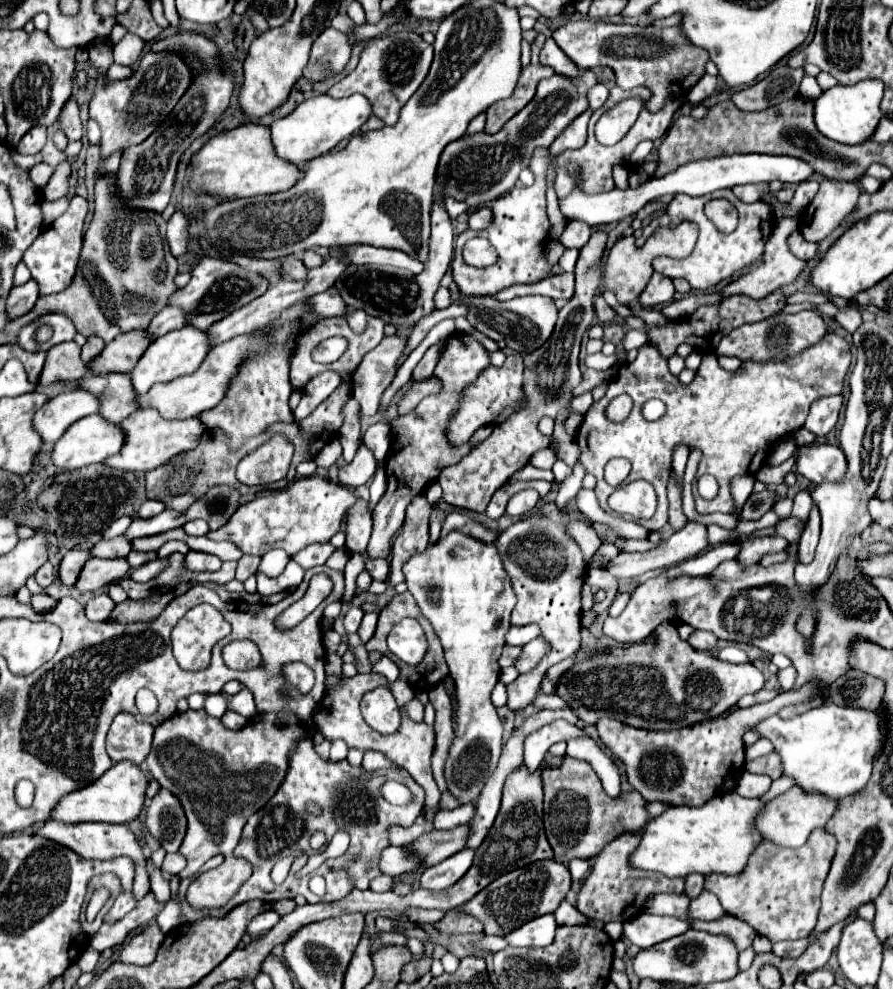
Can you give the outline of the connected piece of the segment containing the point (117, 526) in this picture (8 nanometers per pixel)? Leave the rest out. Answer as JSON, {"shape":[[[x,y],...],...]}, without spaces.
{"shape":[[[121,516],[119,520],[115,520],[111,526],[109,526],[109,530],[103,534],[105,538],[115,538],[115,536],[121,536],[125,530],[127,530],[127,526],[131,524],[131,516]]]}

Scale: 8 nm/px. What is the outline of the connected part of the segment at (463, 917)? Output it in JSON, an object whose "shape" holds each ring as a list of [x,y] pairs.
{"shape":[[[449,910],[443,920],[433,924],[435,930],[439,932],[447,932],[447,934],[481,934],[481,922],[465,912],[457,912],[457,910]]]}

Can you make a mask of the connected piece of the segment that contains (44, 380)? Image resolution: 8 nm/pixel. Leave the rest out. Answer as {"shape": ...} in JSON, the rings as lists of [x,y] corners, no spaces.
{"shape":[[[63,342],[47,352],[45,366],[41,370],[39,386],[49,386],[53,382],[81,380],[87,374],[87,366],[81,360],[81,348],[75,342]]]}

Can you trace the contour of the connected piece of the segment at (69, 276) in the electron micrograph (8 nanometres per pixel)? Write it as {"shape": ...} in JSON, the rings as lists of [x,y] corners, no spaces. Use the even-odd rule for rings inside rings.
{"shape":[[[73,196],[69,200],[67,210],[49,226],[45,228],[37,240],[27,248],[23,262],[31,270],[31,278],[39,286],[39,294],[55,294],[63,292],[73,284],[73,276],[79,264],[79,254],[81,254],[81,244],[83,244],[83,234],[85,234],[85,216],[87,216],[87,200],[81,196]]]}

